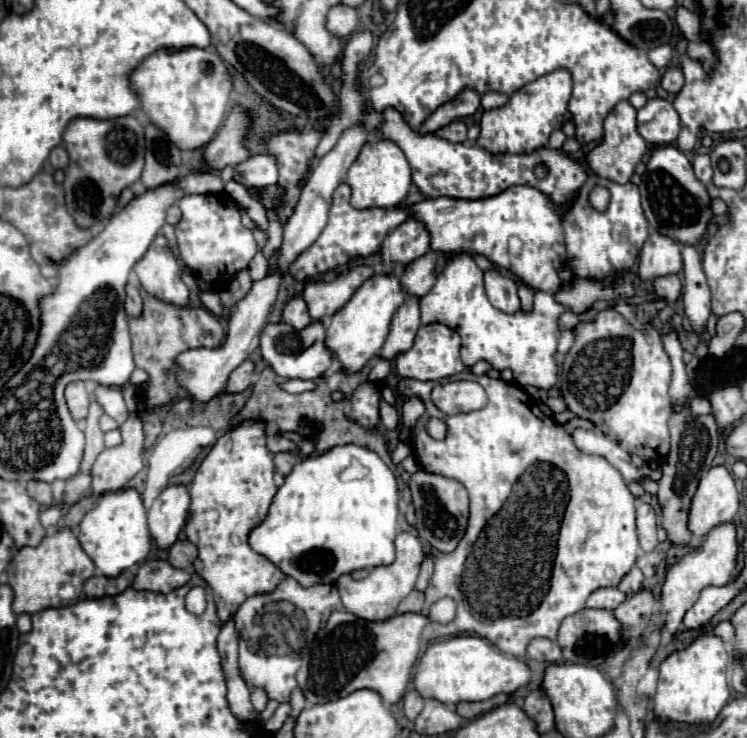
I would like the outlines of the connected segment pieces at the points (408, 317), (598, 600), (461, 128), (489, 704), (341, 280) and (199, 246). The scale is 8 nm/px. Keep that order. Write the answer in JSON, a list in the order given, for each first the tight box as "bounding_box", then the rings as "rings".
[{"bounding_box":[380,298,420,360],"rings":[[[406,298],[406,302],[398,308],[398,312],[390,322],[390,332],[380,350],[380,358],[392,360],[400,352],[406,352],[414,342],[414,334],[418,326],[420,326],[418,298]]]},{"bounding_box":[586,588,626,610],"rings":[[[602,588],[596,590],[588,602],[586,608],[600,608],[600,610],[614,610],[618,604],[626,602],[626,594],[622,594],[618,588]]]},{"bounding_box":[436,120,466,142],"rings":[[[454,120],[448,126],[444,126],[442,130],[436,132],[438,138],[444,138],[448,142],[466,142],[466,124],[462,120]]]},{"bounding_box":[456,694,510,720],"rings":[[[498,694],[498,696],[494,696],[490,700],[484,700],[484,702],[460,702],[456,706],[456,712],[462,718],[472,720],[472,718],[476,718],[476,716],[480,716],[480,714],[484,714],[484,712],[496,708],[496,706],[502,706],[506,702],[510,702],[510,694]]]},{"bounding_box":[304,264,374,320],"rings":[[[360,264],[332,282],[306,282],[304,298],[312,320],[334,316],[352,298],[352,294],[372,276],[374,270],[368,270],[368,266]]]},{"bounding_box":[176,194,258,290],"rings":[[[190,194],[180,200],[182,220],[176,224],[178,250],[184,264],[196,274],[202,288],[222,290],[230,278],[248,266],[258,252],[250,228],[240,222],[240,208],[228,194]]]}]

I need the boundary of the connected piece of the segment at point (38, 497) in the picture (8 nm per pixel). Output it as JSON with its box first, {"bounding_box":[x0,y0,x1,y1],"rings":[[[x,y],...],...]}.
{"bounding_box":[26,482,52,506],"rings":[[[26,482],[28,494],[42,506],[52,506],[52,488],[46,482]]]}

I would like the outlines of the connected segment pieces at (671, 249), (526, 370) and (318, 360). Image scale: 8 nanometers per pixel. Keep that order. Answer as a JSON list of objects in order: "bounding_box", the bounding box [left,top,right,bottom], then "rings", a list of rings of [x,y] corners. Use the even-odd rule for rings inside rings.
[{"bounding_box":[638,232,682,280],"rings":[[[652,232],[640,250],[638,274],[642,280],[652,280],[656,276],[676,274],[682,268],[680,246],[672,236],[662,232]]]},{"bounding_box":[420,254,566,388],"rings":[[[462,254],[446,262],[444,270],[438,274],[432,290],[420,300],[422,324],[446,322],[462,338],[462,362],[474,366],[480,360],[492,364],[494,370],[510,368],[516,384],[552,388],[558,380],[558,366],[554,360],[558,328],[556,318],[566,310],[552,294],[536,292],[534,310],[530,314],[516,312],[512,316],[496,310],[484,290],[484,272],[476,266],[474,258]]]},{"bounding_box":[260,322,332,380],"rings":[[[268,322],[260,336],[262,358],[272,366],[272,370],[282,378],[300,378],[300,380],[316,380],[330,364],[332,354],[324,346],[324,326],[320,322],[312,322],[302,330],[294,330],[284,322],[272,324]]]}]

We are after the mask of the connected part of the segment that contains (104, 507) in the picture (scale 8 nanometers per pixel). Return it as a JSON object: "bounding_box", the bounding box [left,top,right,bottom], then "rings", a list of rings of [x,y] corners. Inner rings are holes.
{"bounding_box":[78,488,152,578],"rings":[[[130,488],[114,494],[104,494],[80,522],[78,542],[94,562],[96,570],[106,578],[116,578],[120,572],[142,562],[152,548],[152,538],[148,532],[146,508],[140,494]]]}

